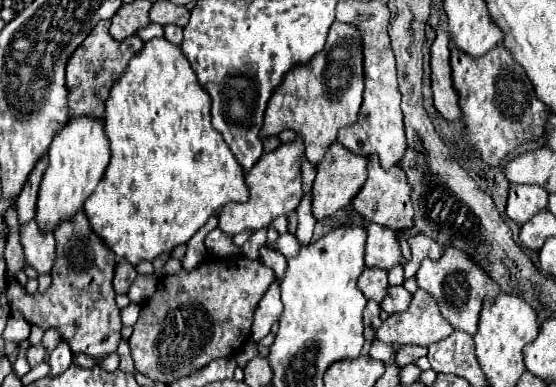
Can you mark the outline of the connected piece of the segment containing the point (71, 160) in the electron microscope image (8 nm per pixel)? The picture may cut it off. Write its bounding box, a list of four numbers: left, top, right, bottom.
[36,116,110,230]

